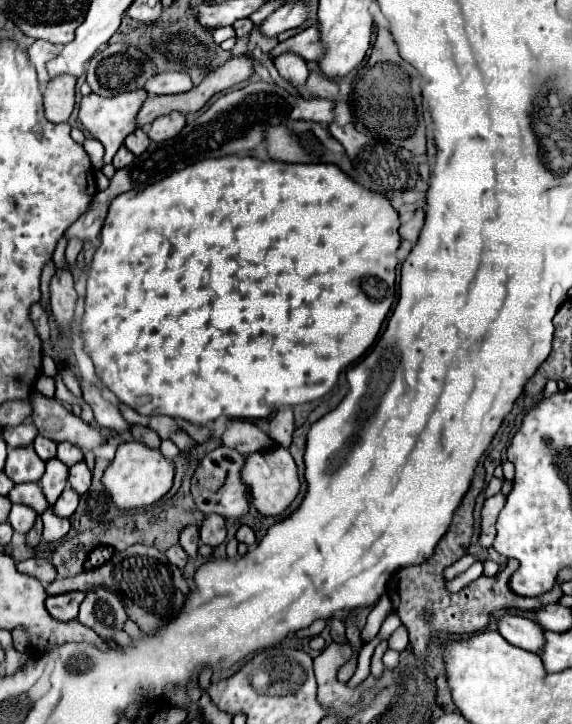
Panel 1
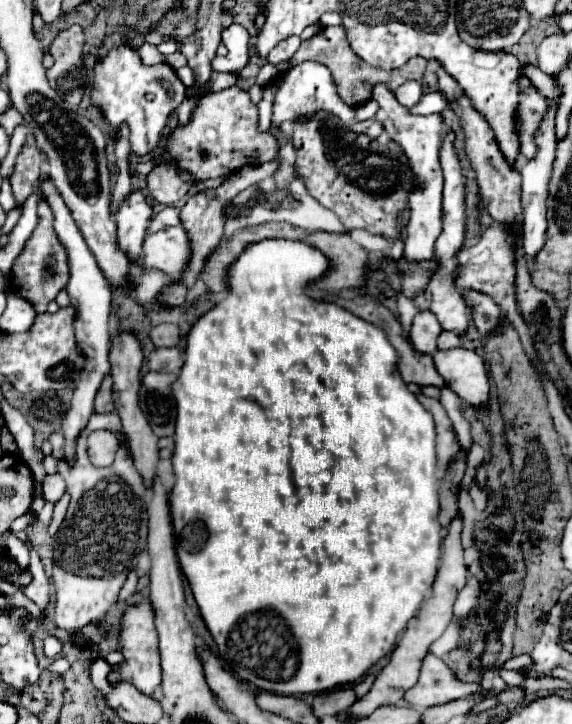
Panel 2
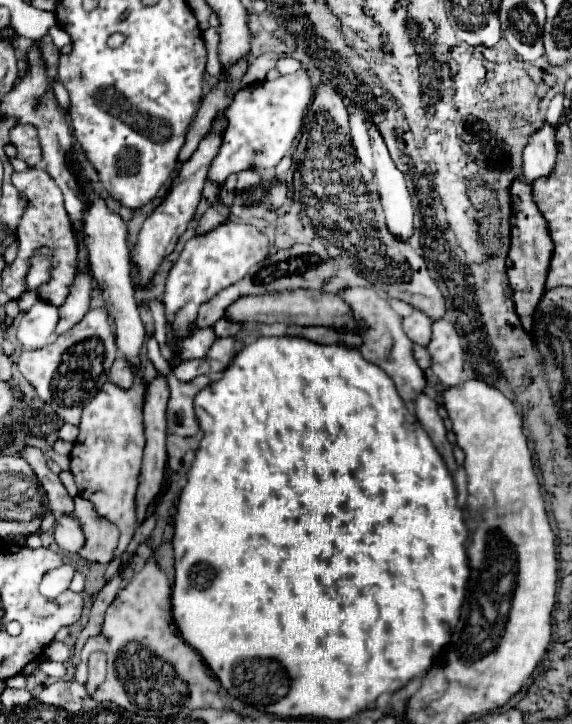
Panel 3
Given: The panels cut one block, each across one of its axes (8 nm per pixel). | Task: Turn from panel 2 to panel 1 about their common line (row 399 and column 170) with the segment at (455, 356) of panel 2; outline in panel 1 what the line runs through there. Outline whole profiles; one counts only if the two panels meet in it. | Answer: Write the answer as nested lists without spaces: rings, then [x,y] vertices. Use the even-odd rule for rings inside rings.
[[[126,442],[118,446],[116,458],[106,468],[102,482],[118,508],[142,508],[158,502],[172,488],[174,472],[174,462],[166,460],[160,450],[148,448],[140,442]]]

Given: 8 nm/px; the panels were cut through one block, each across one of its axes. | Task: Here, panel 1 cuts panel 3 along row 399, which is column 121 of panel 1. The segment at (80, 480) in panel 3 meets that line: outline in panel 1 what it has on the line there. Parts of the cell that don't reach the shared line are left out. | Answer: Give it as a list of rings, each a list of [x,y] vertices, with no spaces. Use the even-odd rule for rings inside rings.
[[[146,90],[122,92],[122,94],[116,94],[112,98],[102,98],[102,96],[96,96],[96,94],[90,94],[90,96],[82,98],[80,114],[78,114],[80,122],[96,140],[100,140],[104,144],[104,148],[106,148],[104,162],[106,164],[112,162],[118,148],[124,144],[124,138],[136,130],[136,114],[138,114],[138,110],[140,110],[140,106],[146,98],[148,98]]]

